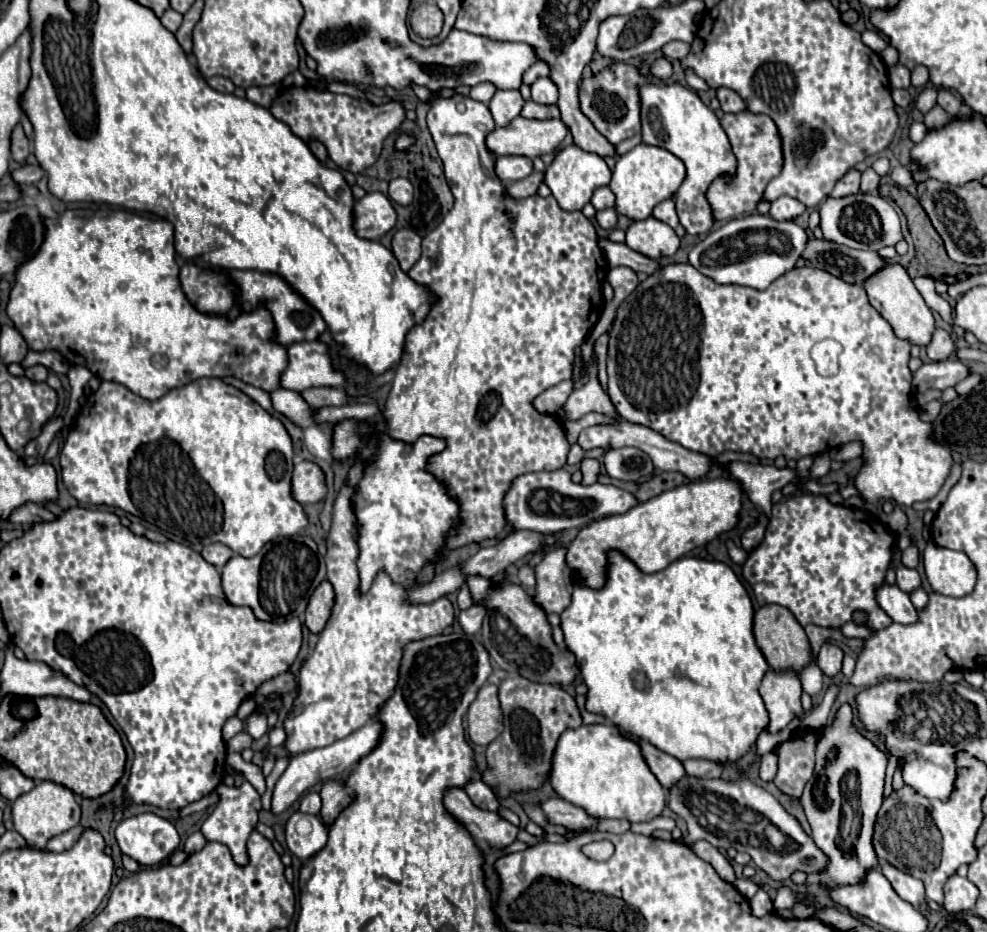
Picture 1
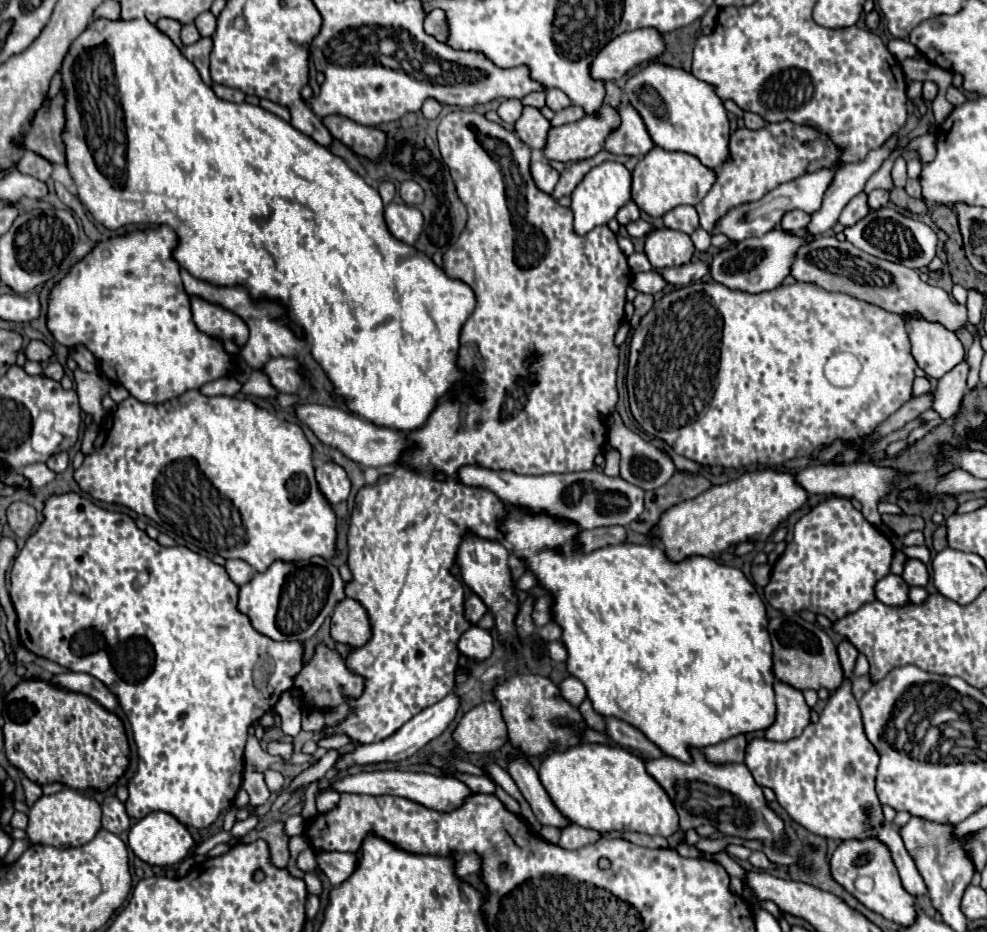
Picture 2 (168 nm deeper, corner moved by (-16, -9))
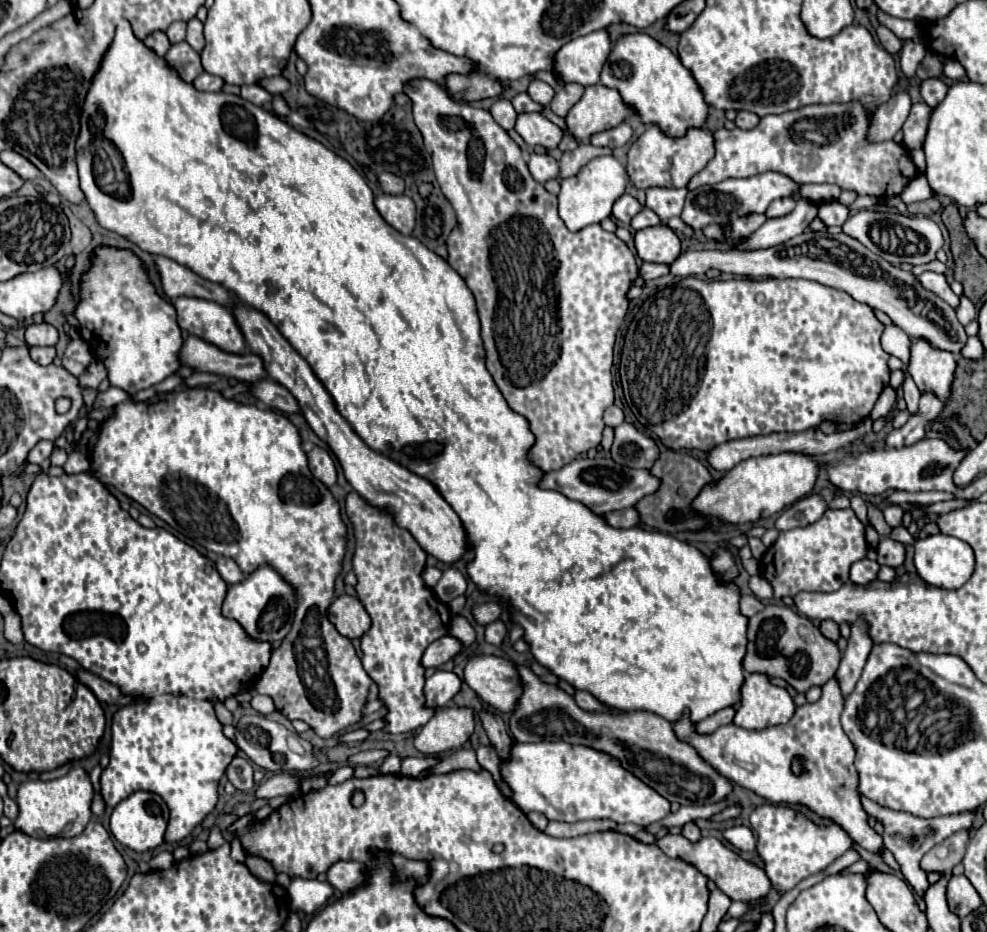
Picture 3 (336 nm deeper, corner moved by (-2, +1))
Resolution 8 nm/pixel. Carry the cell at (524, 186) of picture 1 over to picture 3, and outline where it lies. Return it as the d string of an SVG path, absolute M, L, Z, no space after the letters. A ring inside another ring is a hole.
M590 142L588 144L580 144L576 150L572 152L564 152L560 158L560 176L568 178L574 176L582 166L586 166L590 160L602 156L602 154L610 154L610 148L596 148Z

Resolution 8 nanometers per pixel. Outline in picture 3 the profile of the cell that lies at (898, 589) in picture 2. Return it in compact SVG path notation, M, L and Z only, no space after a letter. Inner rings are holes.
M862 558L862 560L858 560L858 562L854 562L850 566L850 580L854 584L868 584L868 582L876 580L878 568L880 568L878 562L868 560L868 558Z

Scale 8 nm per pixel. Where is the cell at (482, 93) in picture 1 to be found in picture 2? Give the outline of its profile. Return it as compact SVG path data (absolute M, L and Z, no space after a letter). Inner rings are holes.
M504 100L500 106L498 106L498 116L502 118L502 122L504 124L514 124L518 118L520 118L520 114L522 114L522 102L520 100Z

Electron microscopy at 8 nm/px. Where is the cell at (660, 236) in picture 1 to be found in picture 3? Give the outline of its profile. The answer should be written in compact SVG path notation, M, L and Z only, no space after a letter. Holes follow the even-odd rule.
M668 226L638 230L634 236L636 252L644 262L672 264L680 256L680 238Z

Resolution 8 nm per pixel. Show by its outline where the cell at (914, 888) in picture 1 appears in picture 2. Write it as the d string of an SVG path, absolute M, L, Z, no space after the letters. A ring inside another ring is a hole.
M844 680L844 684L830 696L820 720L806 726L798 738L788 742L754 738L746 748L744 764L760 786L770 786L776 792L780 806L790 814L790 818L810 832L836 840L878 836L878 840L888 844L892 852L904 890L914 898L928 894L924 878L906 852L898 830L882 816L874 790L878 754L864 734L860 708L852 696L850 680Z

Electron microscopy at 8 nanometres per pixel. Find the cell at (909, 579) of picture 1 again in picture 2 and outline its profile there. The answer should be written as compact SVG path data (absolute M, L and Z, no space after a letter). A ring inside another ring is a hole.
M908 560L902 578L908 586L926 586L928 584L928 570L920 560Z

